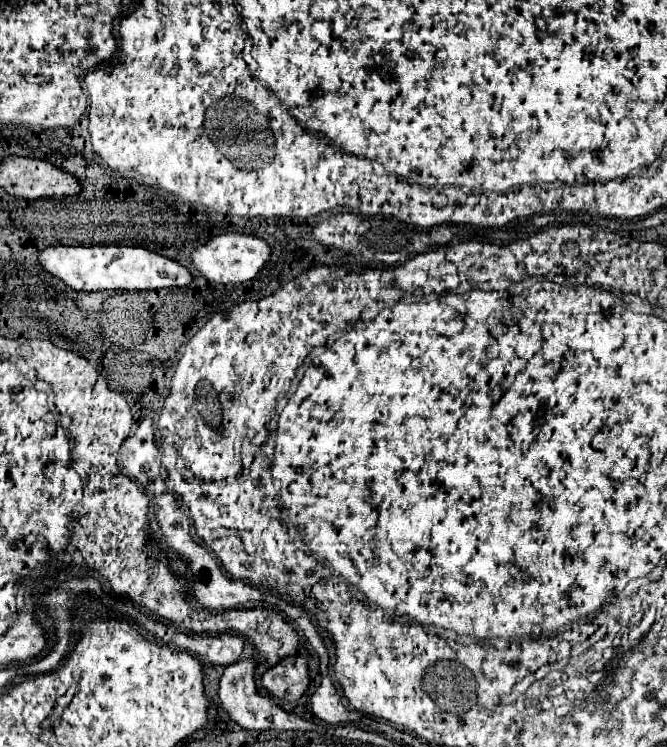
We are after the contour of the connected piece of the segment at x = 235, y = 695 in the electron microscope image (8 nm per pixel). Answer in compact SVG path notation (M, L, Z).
M245 659L229 665L225 673L221 675L219 681L219 701L223 711L241 727L247 731L265 731L265 729L275 729L275 731L317 731L317 725L310 720L305 720L300 716L283 711L277 707L271 699L259 695L257 685L255 685L255 661Z

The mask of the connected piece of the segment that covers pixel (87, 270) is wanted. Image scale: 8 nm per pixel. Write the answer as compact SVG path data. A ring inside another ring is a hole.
M51 245L39 251L39 265L53 277L61 279L73 291L105 291L105 289L163 289L163 287L185 287L191 283L191 275L179 263L157 255L143 247L123 245Z

